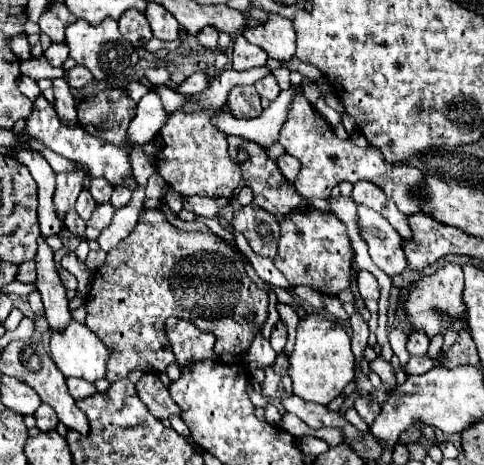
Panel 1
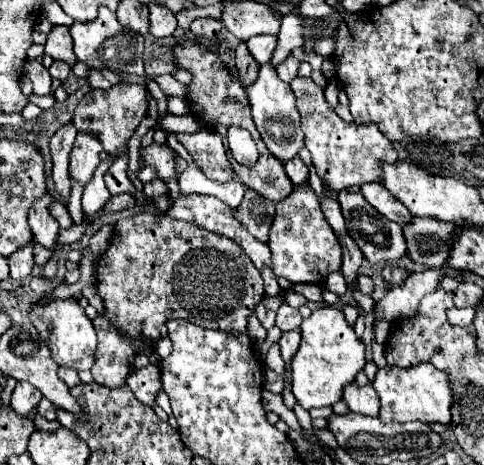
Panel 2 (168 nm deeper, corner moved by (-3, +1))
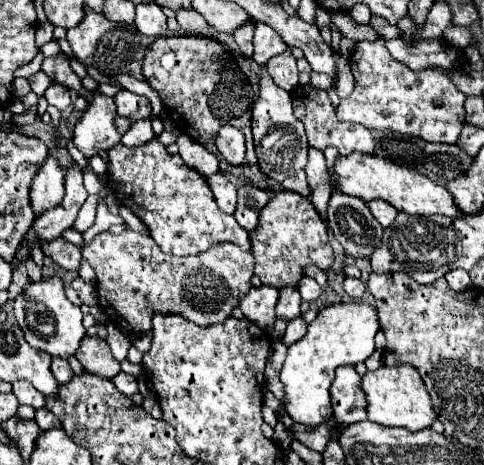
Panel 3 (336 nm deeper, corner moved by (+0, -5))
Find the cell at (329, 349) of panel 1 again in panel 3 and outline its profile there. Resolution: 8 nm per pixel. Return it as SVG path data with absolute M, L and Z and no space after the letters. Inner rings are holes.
M342 301L328 309L322 309L318 317L308 325L308 333L288 347L286 361L280 371L284 385L284 409L300 425L316 427L332 417L330 383L334 381L334 369L340 365L356 365L366 361L374 353L374 337L380 331L378 313L368 303Z

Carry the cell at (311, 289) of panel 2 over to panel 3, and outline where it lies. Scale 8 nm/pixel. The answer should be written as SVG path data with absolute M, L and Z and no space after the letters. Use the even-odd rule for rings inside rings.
M262 285L258 289L250 289L246 295L240 299L240 311L244 313L246 319L252 319L264 329L274 327L274 307L278 301L278 289Z

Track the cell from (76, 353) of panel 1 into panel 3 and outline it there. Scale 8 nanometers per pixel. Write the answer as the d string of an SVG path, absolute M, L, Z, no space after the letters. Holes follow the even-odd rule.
M48 277L32 281L26 291L14 299L14 315L24 331L26 341L40 351L68 359L80 347L86 331L82 327L82 311L64 295L64 283L60 277Z

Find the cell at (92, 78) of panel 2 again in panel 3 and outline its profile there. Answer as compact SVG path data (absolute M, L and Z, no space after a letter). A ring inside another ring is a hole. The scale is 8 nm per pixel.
M120 91L114 99L116 99L118 115L126 117L130 123L136 123L140 119L152 119L152 107L146 97L134 95L128 91Z

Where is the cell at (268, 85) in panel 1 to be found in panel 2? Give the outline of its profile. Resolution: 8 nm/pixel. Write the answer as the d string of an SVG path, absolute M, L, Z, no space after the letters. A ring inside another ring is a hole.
M271 63L261 67L253 89L247 89L247 97L249 97L253 121L257 125L257 131L261 133L261 139L267 145L267 149L283 163L287 159L295 157L297 151L303 147L301 127L299 127L299 111L295 107L295 97L291 93L291 87L277 77L276 69L273 69Z

